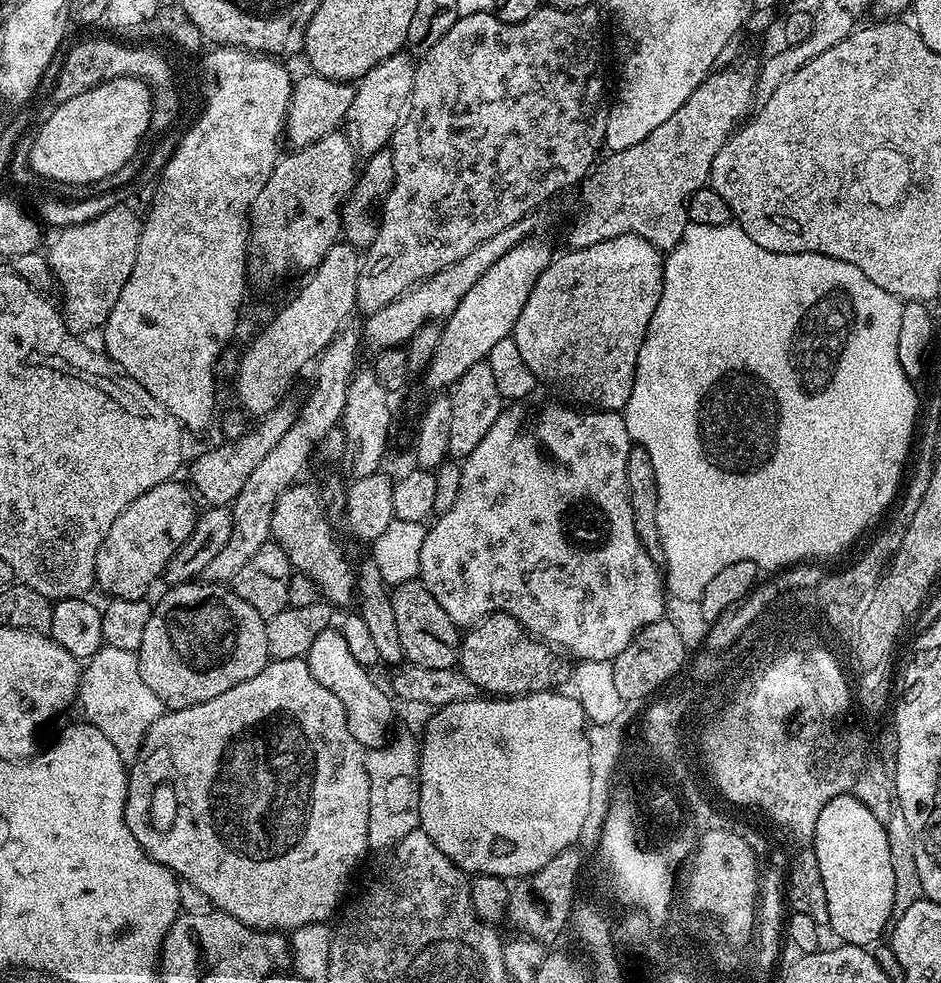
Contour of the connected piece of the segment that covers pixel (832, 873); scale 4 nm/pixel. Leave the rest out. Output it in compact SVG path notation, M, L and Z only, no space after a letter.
M853 794L836 796L822 806L810 848L817 856L826 890L827 927L832 927L837 941L875 945L894 916L894 866L890 862L886 824L874 818Z

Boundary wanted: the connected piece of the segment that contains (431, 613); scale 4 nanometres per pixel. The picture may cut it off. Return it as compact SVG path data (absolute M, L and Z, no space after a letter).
M419 578L402 582L390 592L394 606L394 623L398 625L398 639L402 642L404 660L430 670L446 670L457 667L460 659L461 629L438 606L434 594L426 590Z

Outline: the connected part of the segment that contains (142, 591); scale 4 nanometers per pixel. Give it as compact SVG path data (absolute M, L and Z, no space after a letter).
M173 478L168 481L162 482L160 485L154 486L153 489L146 490L140 497L135 498L134 501L130 502L128 506L118 516L110 526L110 530L107 531L106 536L102 539L102 544L97 547L96 554L96 573L95 573L95 587L101 588L105 592L105 597L115 598L118 600L143 600L149 594L148 591L152 588L152 583L155 580L159 581L163 577L164 571L166 570L166 562L170 562L170 558L174 554L174 550L178 550L178 546L182 546L182 542L186 542L186 538L190 538L190 534L194 530L196 525L196 517L198 515L197 497L194 495L191 487L187 483L179 484L179 479Z

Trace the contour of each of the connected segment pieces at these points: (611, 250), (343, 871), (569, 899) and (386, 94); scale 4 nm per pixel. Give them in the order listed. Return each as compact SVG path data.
M622 234L618 238L610 238L598 242L589 248L573 248L565 251L565 256L557 255L552 263L542 270L538 282L530 290L530 298L526 298L526 306L522 306L522 314L518 314L518 322L514 326L510 339L518 346L526 366L537 378L541 385L553 384L564 392L569 392L576 400L581 400L581 405L591 406L596 410L606 412L620 412L630 398L630 390L634 386L636 377L636 363L638 350L642 350L642 342L646 338L646 330L650 326L650 318L654 318L654 309L662 298L662 282L664 281L664 256L661 249L655 248L646 238L638 238L634 234Z
M307 659L272 660L264 667L262 674L254 674L254 678L238 682L238 686L226 690L226 694L218 694L218 698L210 698L210 702L165 711L164 715L158 718L158 722L150 726L142 752L142 760L148 763L153 778L169 780L172 783L172 792L176 795L176 817L172 820L172 829L164 833L160 833L148 821L148 811L152 808L150 797L130 794L124 803L126 826L130 826L134 838L138 838L138 846L142 846L144 853L154 862L169 868L180 880L198 886L198 890L202 890L202 894L206 894L209 902L219 911L229 912L247 928L279 930L288 934L298 926L325 923L329 919L327 916L341 907L345 899L344 891L348 888L348 879L351 878L356 863L363 858L364 851L370 847L370 779L367 778L366 749L361 746L357 736L350 734L342 702L338 702L336 695L322 680L310 674Z
M573 846L562 850L542 870L529 876L521 876L511 885L508 894L507 923L512 923L517 933L531 936L545 946L551 944L569 927L572 909L577 903L576 879L580 876L580 867L585 867L581 849Z
M401 50L378 62L378 66L374 66L374 70L367 72L355 85L356 93L354 102L350 102L346 128L361 157L366 158L389 147L392 133L403 122L404 114L408 111L408 99L414 86L416 66L417 61L407 51Z

